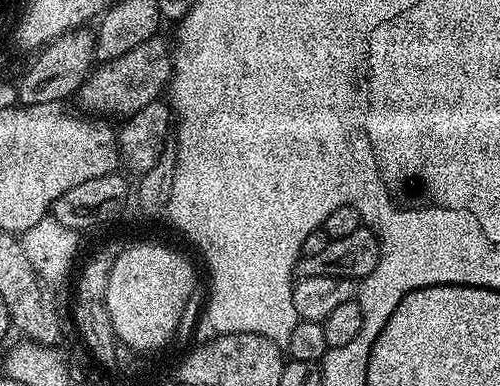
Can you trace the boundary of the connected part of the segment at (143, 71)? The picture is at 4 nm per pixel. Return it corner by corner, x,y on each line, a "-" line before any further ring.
156,34
127,53
119,54
119,58
98,63
89,73
89,77
82,82
79,99
86,108
84,111
94,117
128,118
143,110
143,106
158,99
166,91
172,75
173,57
169,44

